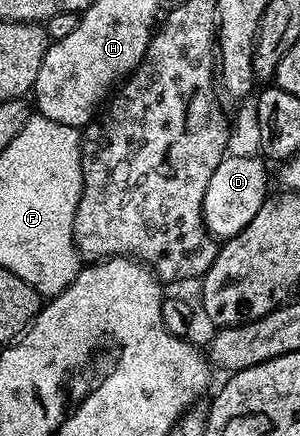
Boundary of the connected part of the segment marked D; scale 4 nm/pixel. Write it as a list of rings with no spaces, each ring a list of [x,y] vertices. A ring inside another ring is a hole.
[[[227,155],[219,167],[215,167],[215,175],[211,175],[211,183],[207,183],[201,208],[205,227],[214,238],[228,239],[239,235],[239,231],[243,231],[243,227],[247,227],[247,223],[259,215],[259,207],[263,207],[265,198],[270,196],[269,173],[264,165],[266,162],[257,157]]]

